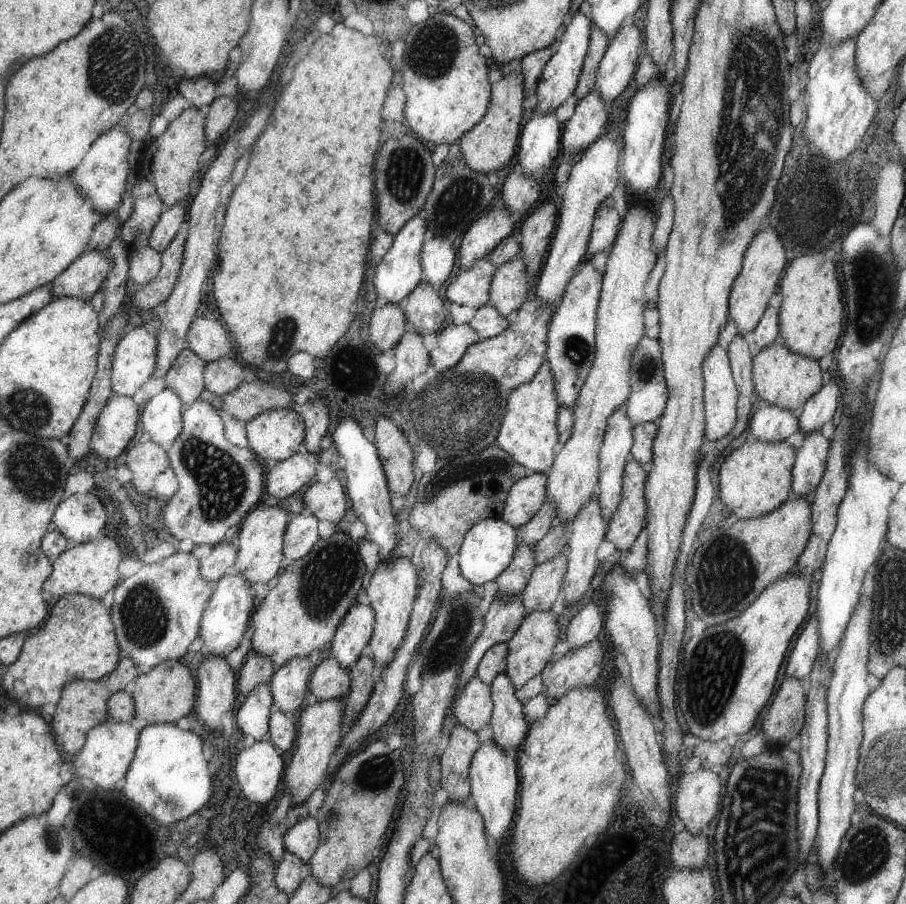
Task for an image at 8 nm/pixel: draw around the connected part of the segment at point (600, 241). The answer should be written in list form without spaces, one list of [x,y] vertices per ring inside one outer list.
[[[612,196],[602,202],[601,208],[598,209],[597,216],[594,217],[593,233],[590,234],[590,244],[588,254],[596,252],[610,252],[614,240],[617,240],[618,228],[620,228],[620,214],[616,212],[612,204]]]

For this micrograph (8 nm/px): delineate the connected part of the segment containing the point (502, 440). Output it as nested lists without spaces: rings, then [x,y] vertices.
[[[545,360],[533,380],[514,388],[506,400],[506,416],[498,430],[496,442],[530,472],[548,474],[553,468],[560,447],[557,414],[560,412],[561,403],[558,402],[556,384],[552,367]]]

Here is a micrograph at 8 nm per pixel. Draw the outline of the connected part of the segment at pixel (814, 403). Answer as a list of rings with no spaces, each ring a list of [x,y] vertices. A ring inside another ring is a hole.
[[[827,380],[822,390],[812,398],[808,398],[808,402],[797,413],[800,419],[800,433],[806,436],[808,432],[830,426],[830,420],[838,410],[838,402],[840,402],[840,388],[834,380]]]

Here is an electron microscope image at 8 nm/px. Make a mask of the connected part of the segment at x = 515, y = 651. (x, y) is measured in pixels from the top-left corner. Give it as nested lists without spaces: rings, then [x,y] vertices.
[[[536,611],[525,615],[524,622],[520,624],[518,632],[510,638],[506,646],[509,647],[508,665],[506,666],[506,675],[514,683],[518,690],[532,680],[536,674],[542,674],[542,668],[554,654],[552,648],[558,642],[558,622],[556,616],[552,616],[549,611]]]

